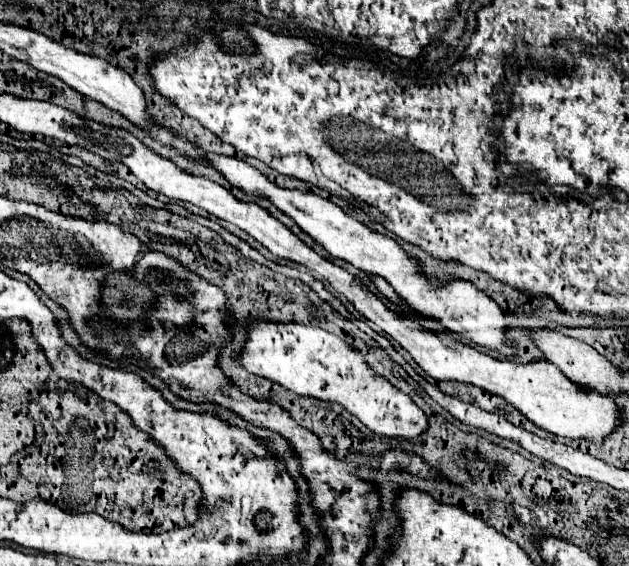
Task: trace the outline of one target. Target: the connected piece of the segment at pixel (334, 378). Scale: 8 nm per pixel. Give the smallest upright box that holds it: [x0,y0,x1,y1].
[242,321,428,439]

